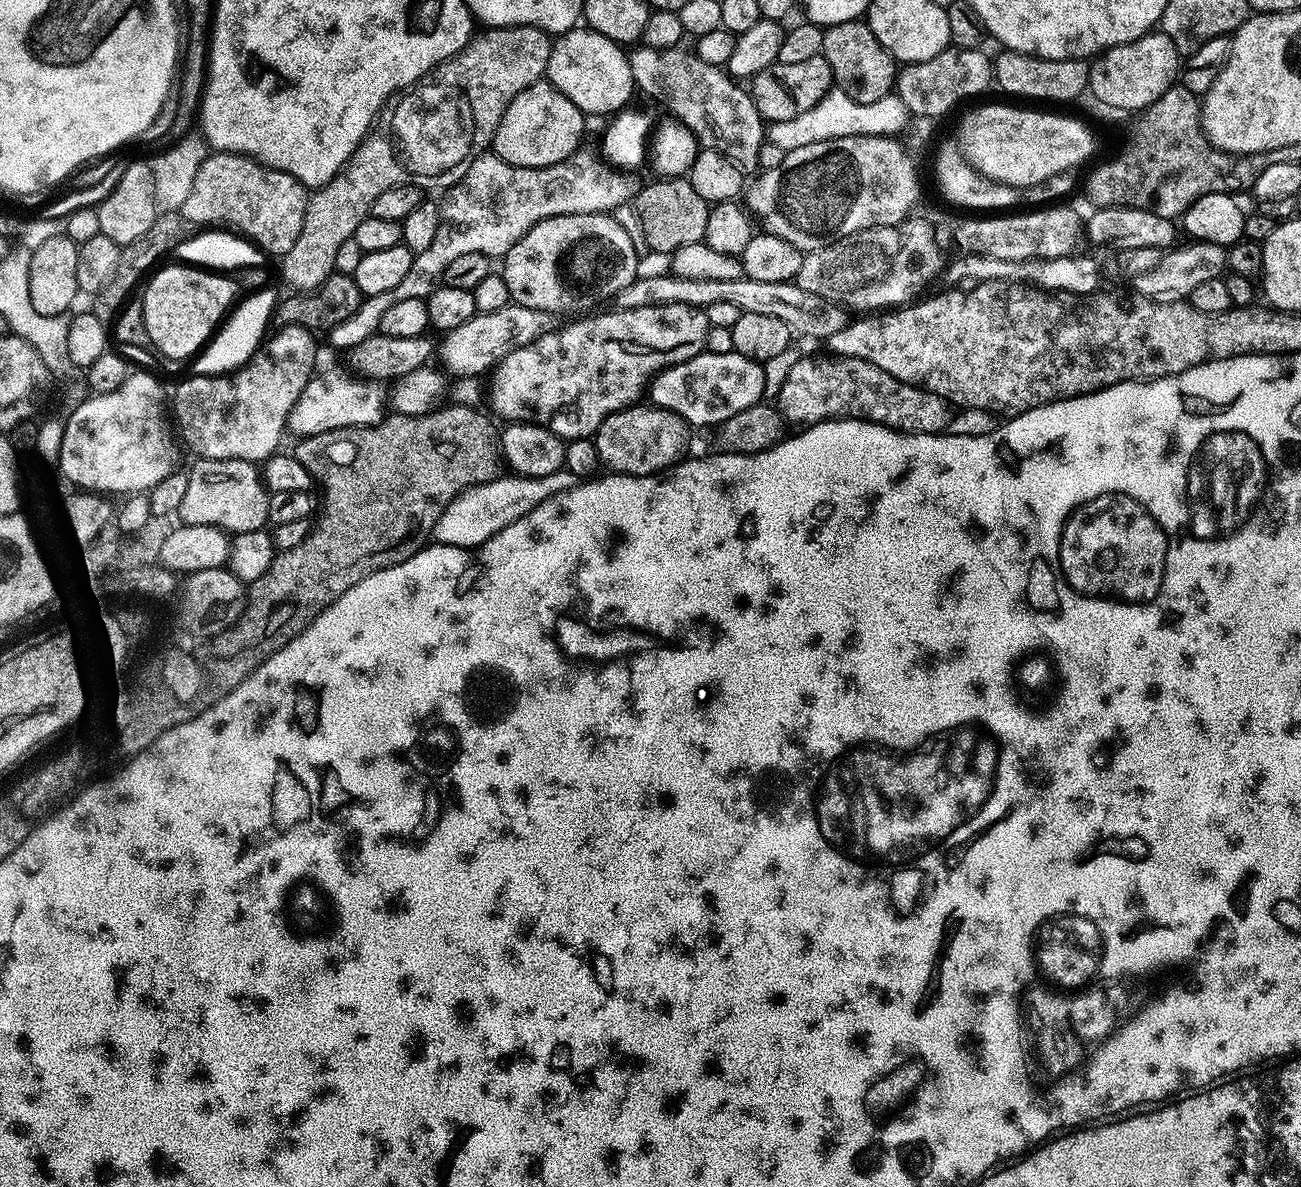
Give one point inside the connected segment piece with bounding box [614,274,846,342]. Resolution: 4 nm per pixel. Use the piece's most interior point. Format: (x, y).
(806, 313)

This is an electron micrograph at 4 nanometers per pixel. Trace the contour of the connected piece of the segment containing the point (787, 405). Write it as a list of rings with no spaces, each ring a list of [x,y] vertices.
[[[802,358],[796,363],[794,370],[790,370],[790,378],[786,378],[778,397],[778,411],[789,425],[811,426],[824,420],[868,420],[871,424],[884,424],[902,432],[940,434],[947,429],[950,408],[940,396],[919,386],[902,386],[900,381],[878,370],[867,360],[827,359],[816,362]]]

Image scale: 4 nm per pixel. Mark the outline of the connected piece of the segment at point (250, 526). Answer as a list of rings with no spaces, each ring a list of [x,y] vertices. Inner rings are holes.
[[[197,459],[197,464],[188,472],[186,495],[182,498],[178,516],[185,524],[201,524],[222,528],[229,534],[253,532],[268,524],[268,497],[265,477],[251,460],[206,460]]]

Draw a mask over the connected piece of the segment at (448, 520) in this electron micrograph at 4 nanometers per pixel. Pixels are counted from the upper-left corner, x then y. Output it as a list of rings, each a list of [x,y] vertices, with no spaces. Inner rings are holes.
[[[566,470],[545,476],[501,474],[495,480],[468,488],[461,496],[457,496],[454,502],[448,504],[442,518],[438,518],[436,523],[435,543],[476,548],[506,526],[510,526],[510,522],[518,522],[518,518],[530,514],[530,510],[534,510],[552,496],[575,488],[577,483],[578,477]]]

